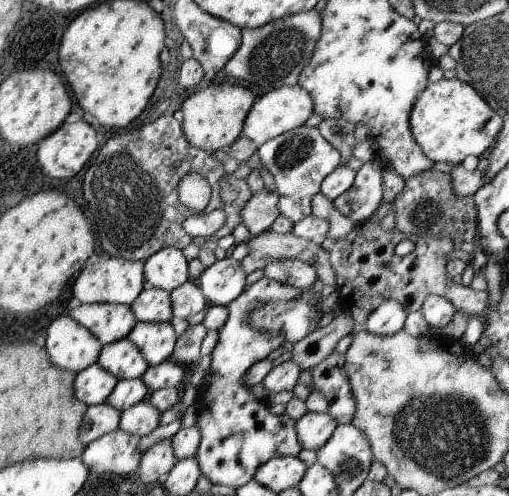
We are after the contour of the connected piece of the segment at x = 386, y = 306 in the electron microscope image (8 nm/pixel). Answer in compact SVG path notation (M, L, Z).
M394 299L385 300L366 319L363 328L378 336L390 336L404 329L408 313L405 308Z

